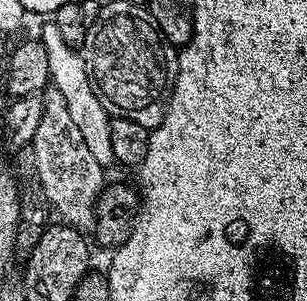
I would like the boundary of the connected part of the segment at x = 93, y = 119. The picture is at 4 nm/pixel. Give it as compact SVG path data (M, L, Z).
M52 20L43 22L46 23L42 26L40 40L48 52L48 72L52 86L64 96L65 103L68 104L69 115L72 116L78 131L81 131L81 135L84 136L85 145L92 152L93 159L97 160L104 168L113 167L115 161L112 152L112 132L110 131L111 116L104 108L104 104L100 104L100 100L92 88L90 69L86 66L83 51L69 46L60 37L60 31L56 29L56 24Z

